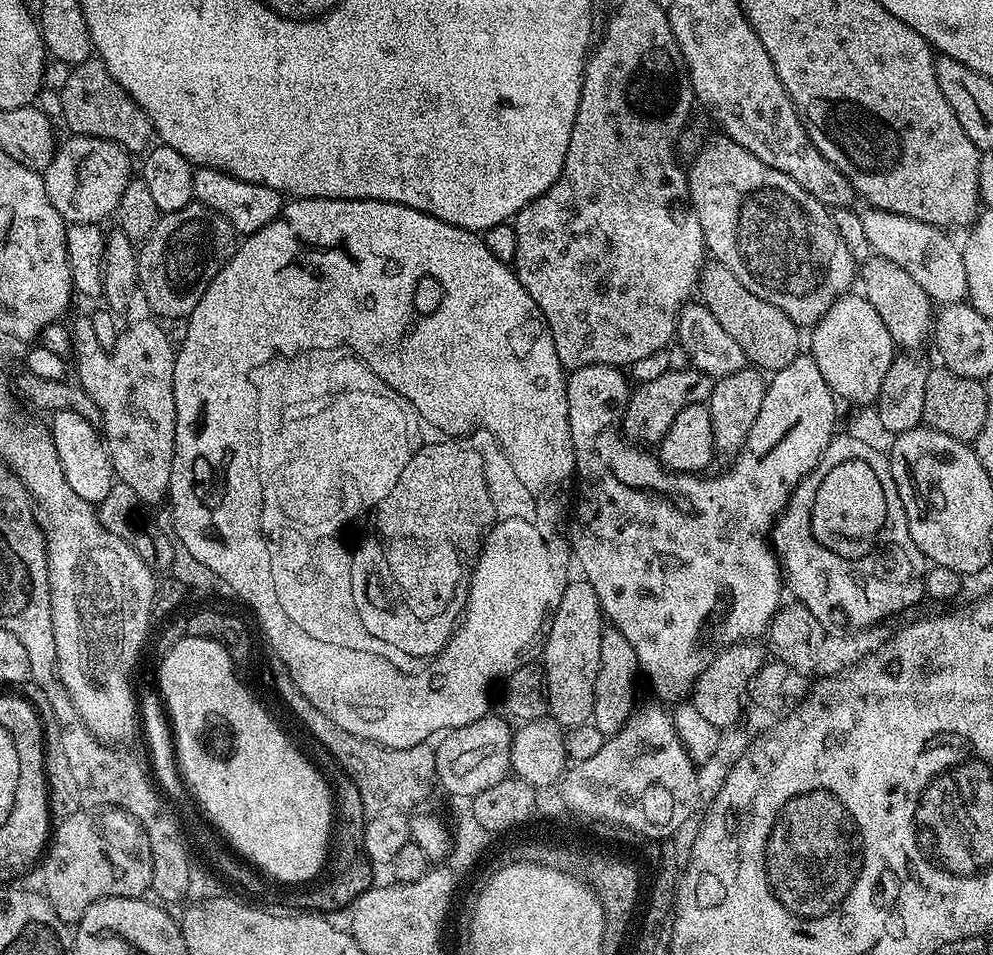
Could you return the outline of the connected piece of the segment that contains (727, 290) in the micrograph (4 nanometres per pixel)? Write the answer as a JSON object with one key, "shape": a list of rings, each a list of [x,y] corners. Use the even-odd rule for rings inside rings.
{"shape":[[[719,262],[705,263],[700,271],[700,283],[698,285],[698,296],[710,314],[718,318],[722,330],[738,342],[744,351],[744,359],[749,365],[755,366],[765,373],[771,374],[782,370],[782,366],[790,366],[796,356],[801,355],[800,332],[801,329],[778,306],[770,306],[758,294],[750,294],[725,264]]]}

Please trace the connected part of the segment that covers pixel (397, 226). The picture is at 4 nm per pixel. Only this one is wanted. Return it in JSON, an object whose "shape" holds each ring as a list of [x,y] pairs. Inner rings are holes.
{"shape":[[[292,198],[285,203],[279,214],[269,224],[262,226],[262,230],[245,235],[239,241],[235,254],[229,258],[226,266],[222,266],[220,273],[212,279],[206,294],[202,294],[198,306],[194,306],[191,316],[187,317],[187,324],[188,329],[184,332],[184,341],[181,344],[179,341],[176,348],[176,361],[174,362],[176,433],[174,434],[174,462],[172,463],[170,486],[168,487],[166,497],[167,503],[172,503],[172,528],[176,531],[177,537],[175,536],[175,539],[178,541],[179,547],[190,550],[190,554],[194,554],[194,558],[198,558],[198,562],[203,562],[209,570],[214,570],[217,581],[221,585],[229,584],[256,611],[256,616],[260,619],[261,626],[264,627],[264,636],[272,643],[272,648],[276,651],[275,659],[287,668],[294,678],[298,690],[302,690],[302,694],[306,698],[310,698],[310,702],[314,706],[318,706],[318,710],[322,710],[322,714],[326,714],[326,718],[330,718],[330,722],[342,726],[342,730],[357,732],[358,738],[373,740],[382,746],[405,748],[406,746],[414,746],[415,744],[431,741],[433,739],[431,736],[435,732],[444,734],[453,728],[470,726],[470,722],[478,722],[482,717],[489,715],[488,691],[491,690],[492,683],[496,679],[499,681],[501,678],[507,677],[509,672],[512,672],[515,668],[522,667],[533,659],[532,647],[535,644],[537,647],[538,638],[545,635],[546,625],[549,623],[552,613],[555,612],[558,602],[562,602],[562,594],[566,590],[570,579],[570,573],[568,573],[570,549],[565,544],[544,544],[544,540],[540,540],[540,532],[536,532],[536,528],[496,528],[496,536],[492,536],[492,540],[488,540],[488,552],[484,552],[484,560],[480,560],[480,572],[476,572],[469,579],[468,603],[464,606],[455,632],[448,639],[448,645],[437,656],[429,657],[424,663],[421,663],[419,659],[411,659],[411,657],[404,656],[394,646],[384,644],[384,636],[376,636],[376,632],[372,632],[372,628],[368,628],[368,624],[364,624],[364,616],[360,616],[360,600],[356,600],[356,556],[360,556],[360,552],[364,552],[364,544],[368,544],[368,540],[372,540],[372,536],[376,536],[376,524],[380,524],[380,508],[364,508],[364,504],[368,504],[368,500],[376,500],[376,496],[384,496],[384,492],[388,492],[388,488],[392,488],[392,480],[396,480],[396,476],[400,476],[400,468],[404,468],[404,462],[390,462],[390,456],[380,456],[380,440],[384,436],[380,432],[384,432],[384,426],[390,424],[390,418],[388,418],[390,410],[386,410],[386,406],[390,406],[390,404],[386,402],[386,398],[388,398],[386,390],[388,388],[384,388],[384,384],[380,384],[380,380],[376,380],[376,373],[379,376],[384,376],[384,380],[389,380],[391,384],[402,386],[406,390],[406,395],[412,396],[412,400],[416,400],[416,405],[419,406],[420,411],[424,411],[424,415],[429,415],[429,419],[442,422],[443,428],[468,428],[468,424],[473,424],[475,420],[484,420],[484,424],[488,424],[488,428],[492,428],[502,438],[506,438],[506,447],[508,448],[508,453],[512,454],[512,459],[516,464],[516,472],[520,472],[520,476],[524,476],[524,480],[528,480],[528,484],[532,484],[532,480],[536,480],[536,484],[557,484],[558,481],[564,480],[564,476],[574,476],[576,471],[576,455],[572,445],[568,403],[566,402],[566,386],[568,385],[566,369],[560,363],[556,347],[554,346],[554,338],[552,337],[551,330],[548,329],[547,322],[544,321],[544,315],[540,313],[540,308],[534,302],[534,298],[530,298],[530,294],[526,294],[526,290],[522,286],[522,282],[517,278],[515,271],[498,258],[494,258],[494,254],[490,254],[490,250],[486,250],[483,239],[477,233],[467,232],[465,228],[459,228],[458,226],[450,226],[430,214],[419,212],[405,204],[395,204],[385,200],[305,200],[303,198]],[[423,276],[433,276],[438,278],[438,282],[442,282],[442,290],[444,291],[442,302],[438,306],[438,310],[434,310],[434,314],[419,317],[415,321],[417,324],[412,324],[412,320],[414,321],[414,313],[412,311],[414,286],[418,282],[418,278]],[[340,347],[349,348],[353,353],[347,352],[346,349]],[[355,355],[361,356],[365,364],[370,367],[367,368]],[[376,390],[378,392],[384,390],[386,396],[378,398],[376,394],[372,394]]]}

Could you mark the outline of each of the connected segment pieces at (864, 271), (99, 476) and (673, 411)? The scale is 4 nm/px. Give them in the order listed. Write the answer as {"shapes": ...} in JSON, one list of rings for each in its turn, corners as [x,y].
{"shapes":[[[[875,254],[869,257],[865,264],[863,261],[859,265],[858,280],[861,285],[864,283],[863,296],[870,306],[874,306],[874,310],[878,310],[882,322],[886,322],[886,330],[890,330],[893,345],[900,350],[916,350],[912,348],[922,347],[927,340],[929,343],[934,332],[934,302],[926,290],[922,290],[922,286],[918,286],[918,282],[914,282],[914,278],[910,278],[902,266],[890,262],[890,258]]],[[[62,409],[60,412],[51,413],[50,431],[54,450],[58,454],[58,462],[62,466],[62,474],[66,482],[70,482],[70,488],[74,494],[93,506],[99,506],[102,498],[110,494],[114,483],[112,460],[108,456],[108,445],[105,444],[103,435],[98,428],[92,425],[81,414]]],[[[683,367],[672,368],[669,372],[660,372],[657,376],[642,381],[637,388],[635,385],[629,391],[628,404],[622,410],[622,432],[629,441],[652,444],[648,446],[659,445],[668,432],[668,427],[674,422],[674,418],[682,414],[686,406],[707,405],[712,393],[713,377],[702,374],[702,370],[697,368]]]]}

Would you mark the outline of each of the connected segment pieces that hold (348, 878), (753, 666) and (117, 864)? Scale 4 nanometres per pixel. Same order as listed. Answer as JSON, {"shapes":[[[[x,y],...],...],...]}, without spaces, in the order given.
{"shapes":[[[[335,758],[324,760],[320,767],[321,773],[326,777],[334,801],[334,823],[330,837],[330,851],[326,857],[326,867],[322,872],[324,880],[324,893],[320,896],[319,911],[324,914],[336,912],[339,908],[347,909],[353,904],[367,888],[373,887],[372,859],[366,854],[366,813],[362,806],[362,794],[358,794],[358,786],[354,786],[352,779],[340,769]]],[[[760,642],[731,644],[714,657],[706,670],[702,670],[690,693],[690,702],[706,718],[706,722],[710,722],[710,726],[721,730],[729,729],[741,719],[740,703],[745,703],[751,680],[766,663],[764,654],[766,655],[766,648]]],[[[78,811],[55,825],[42,857],[43,895],[48,897],[58,918],[69,926],[75,925],[84,911],[102,898],[143,897],[152,887],[151,871],[147,867],[140,868],[139,858],[131,856],[122,845],[107,840],[86,812]]]]}

